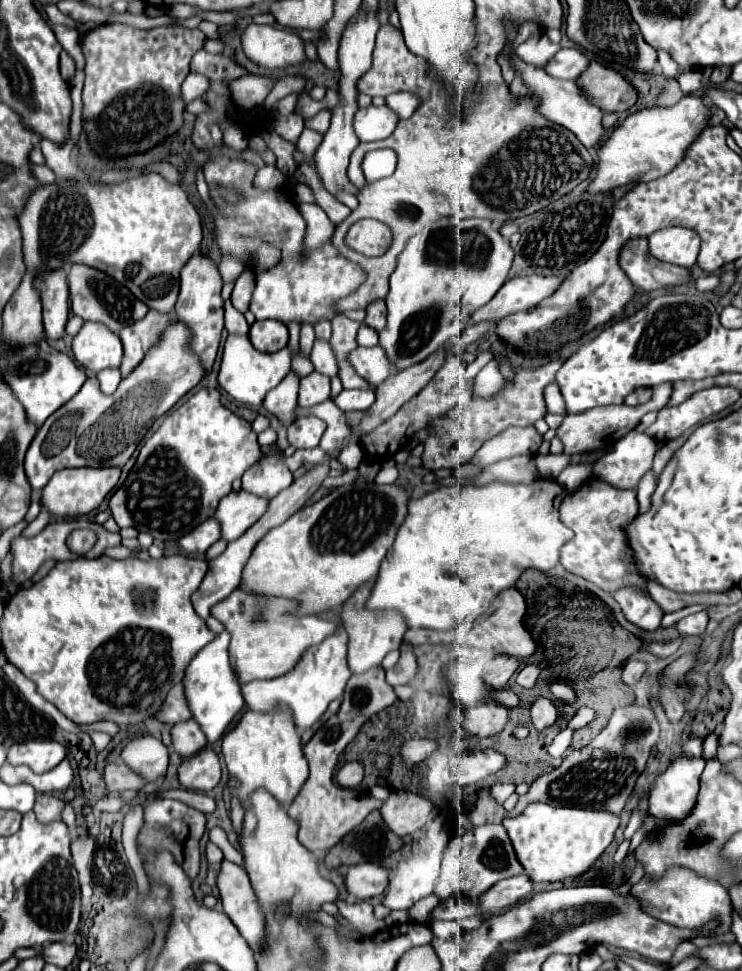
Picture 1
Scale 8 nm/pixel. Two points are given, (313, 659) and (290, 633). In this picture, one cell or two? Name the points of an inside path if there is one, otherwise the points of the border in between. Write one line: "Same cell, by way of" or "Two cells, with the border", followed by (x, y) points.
Two cells, with the border (259, 680), (274, 679), (290, 671), (298, 664), (302, 654), (305, 654), (308, 648), (321, 643), (329, 635), (332, 635), (338, 629), (338, 625)

